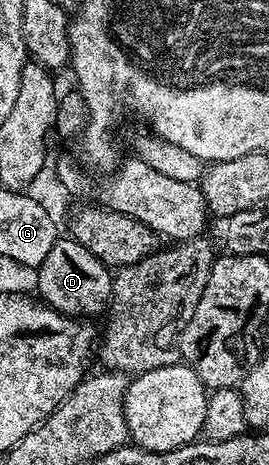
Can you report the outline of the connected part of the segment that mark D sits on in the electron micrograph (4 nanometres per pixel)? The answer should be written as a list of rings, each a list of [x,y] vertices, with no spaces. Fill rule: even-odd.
[[[71,237],[58,238],[56,245],[52,245],[48,257],[44,257],[44,261],[36,268],[36,275],[39,291],[37,294],[41,302],[61,315],[94,317],[90,315],[101,316],[107,310],[112,286],[111,268]]]

